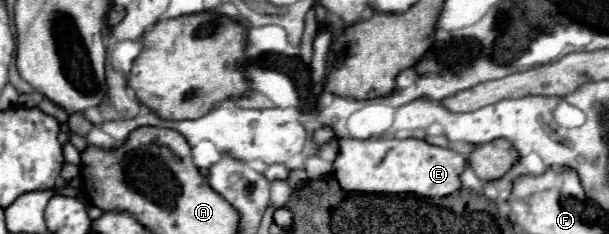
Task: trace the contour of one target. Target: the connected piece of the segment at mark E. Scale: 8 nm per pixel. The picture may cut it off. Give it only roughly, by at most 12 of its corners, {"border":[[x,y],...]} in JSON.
{"border":[[338,139],[344,191],[444,197],[466,157],[422,139]]}

